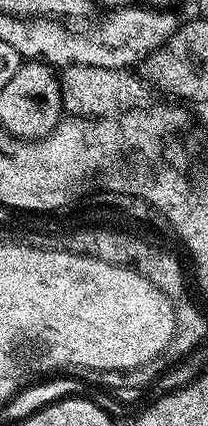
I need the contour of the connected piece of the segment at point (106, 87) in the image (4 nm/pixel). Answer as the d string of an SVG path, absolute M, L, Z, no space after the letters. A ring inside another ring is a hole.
M71 64L60 69L58 77L62 94L62 109L73 118L99 120L115 117L135 108L145 108L153 100L151 85L130 68Z

